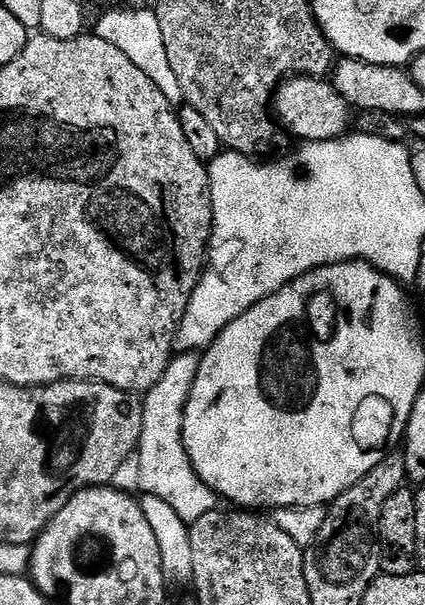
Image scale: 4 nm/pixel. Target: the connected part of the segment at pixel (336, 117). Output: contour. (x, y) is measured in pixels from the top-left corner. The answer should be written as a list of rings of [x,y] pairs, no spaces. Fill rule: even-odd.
[[[291,76],[288,80],[283,80],[273,93],[271,108],[280,127],[287,128],[290,134],[298,136],[298,141],[301,142],[337,140],[350,131],[351,109],[349,103],[341,97],[339,90],[335,90],[335,86],[325,78]]]

